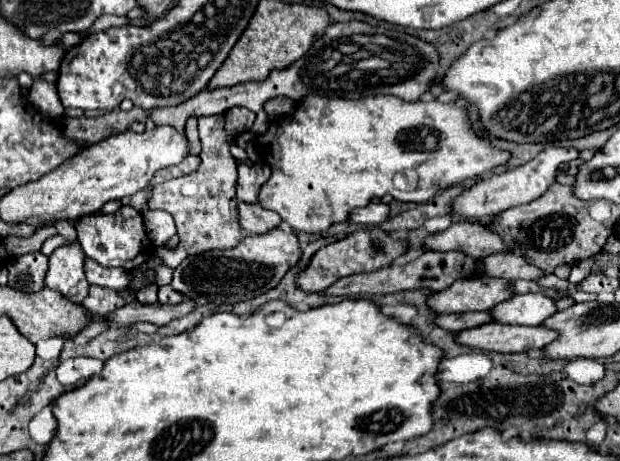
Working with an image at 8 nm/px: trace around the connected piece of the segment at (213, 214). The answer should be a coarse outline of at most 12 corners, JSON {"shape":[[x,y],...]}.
{"shape":[[224,114],[200,116],[200,168],[156,184],[150,210],[174,216],[168,268],[242,240],[236,160]]}

